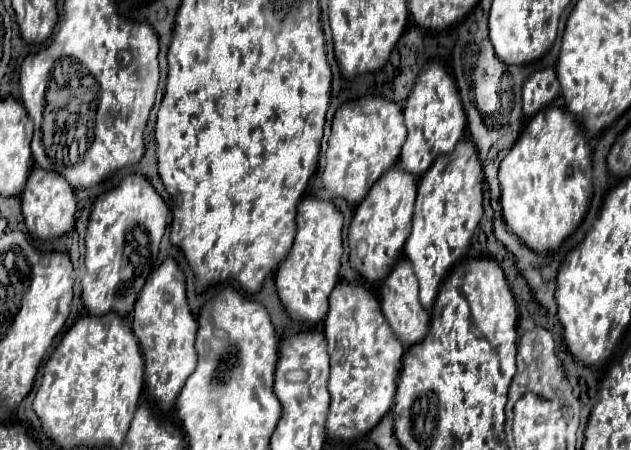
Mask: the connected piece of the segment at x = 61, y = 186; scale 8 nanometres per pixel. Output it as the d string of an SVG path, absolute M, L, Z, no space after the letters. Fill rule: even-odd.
M39 167L31 169L25 191L21 195L21 211L25 217L27 231L33 239L47 241L47 239L59 239L65 233L69 233L75 225L75 209L77 209L77 199L65 177Z

